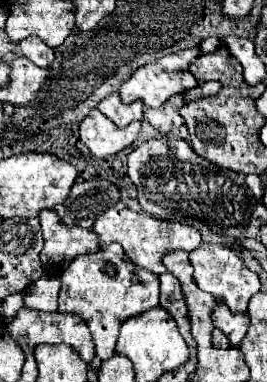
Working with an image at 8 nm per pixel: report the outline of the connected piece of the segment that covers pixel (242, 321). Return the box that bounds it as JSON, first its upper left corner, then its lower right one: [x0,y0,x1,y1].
[213,304,251,346]

